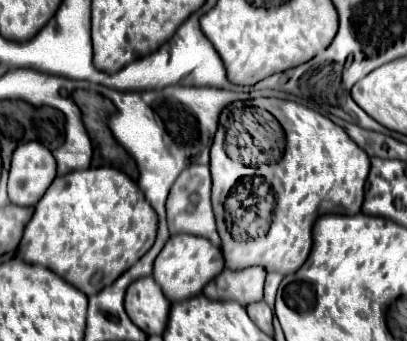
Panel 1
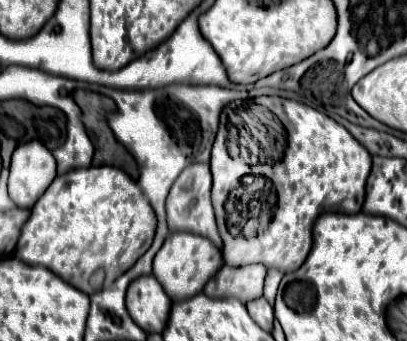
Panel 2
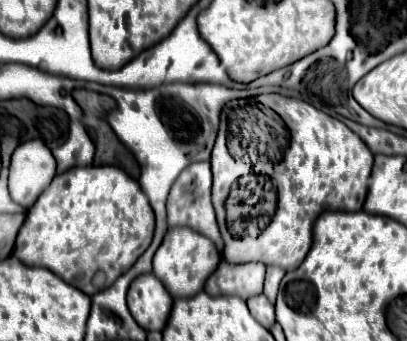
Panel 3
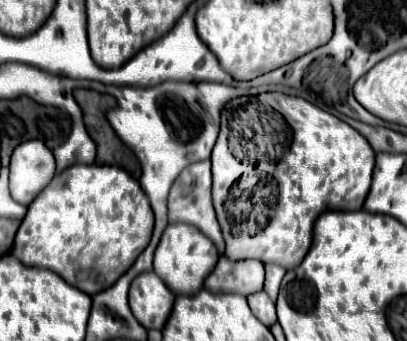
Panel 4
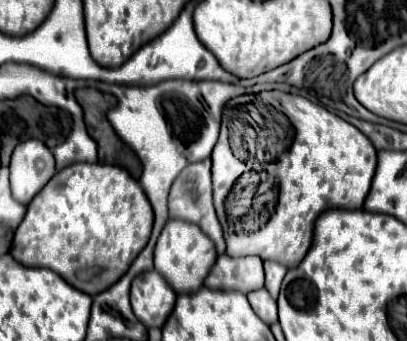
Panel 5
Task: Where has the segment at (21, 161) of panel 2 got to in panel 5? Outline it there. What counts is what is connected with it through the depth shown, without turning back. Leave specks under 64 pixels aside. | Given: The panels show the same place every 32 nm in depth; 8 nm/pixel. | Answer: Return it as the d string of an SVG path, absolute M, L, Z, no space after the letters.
M40 140L20 142L12 152L10 188L14 200L30 204L36 192L54 176L54 156Z

